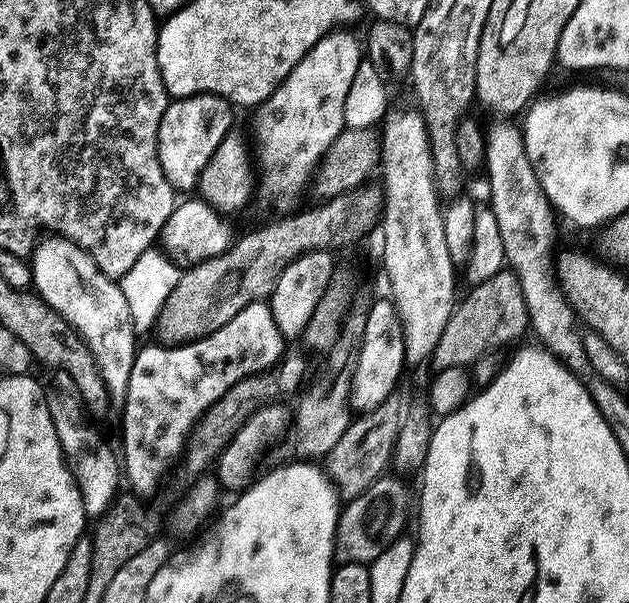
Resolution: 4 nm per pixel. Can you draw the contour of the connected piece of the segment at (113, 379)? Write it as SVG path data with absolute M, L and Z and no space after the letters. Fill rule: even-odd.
M39 261L31 267L32 284L39 287L39 296L49 308L65 322L70 330L74 329L83 342L84 348L90 357L93 358L94 365L101 373L101 381L105 385L105 392L111 405L117 411L124 410L125 396L127 395L127 379L131 379L131 367L139 348L138 334L133 328L131 311L127 307L127 299L123 295L120 284L113 280L110 285L105 285L105 281L93 281L93 277L81 277L77 268L70 265L69 261Z

